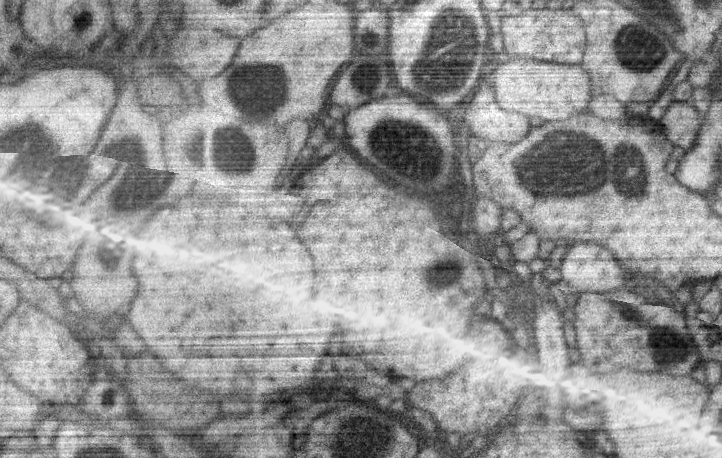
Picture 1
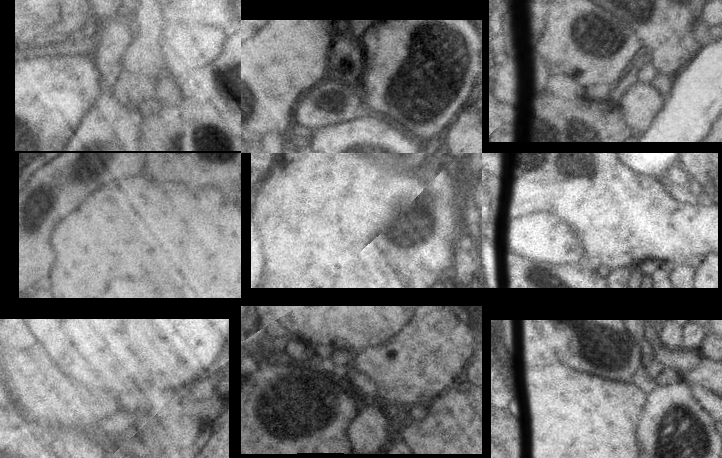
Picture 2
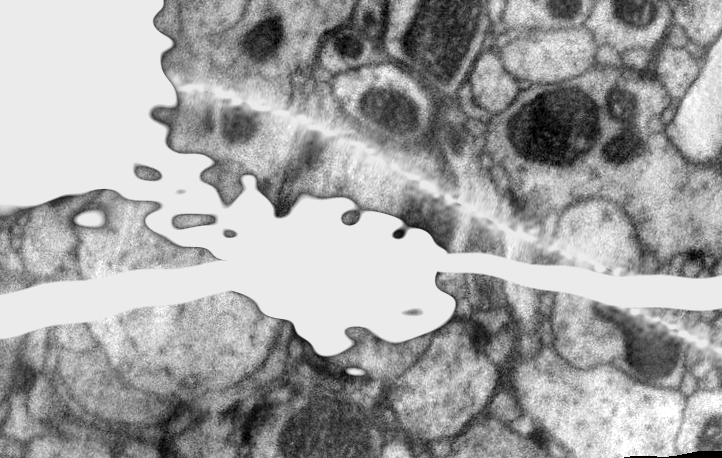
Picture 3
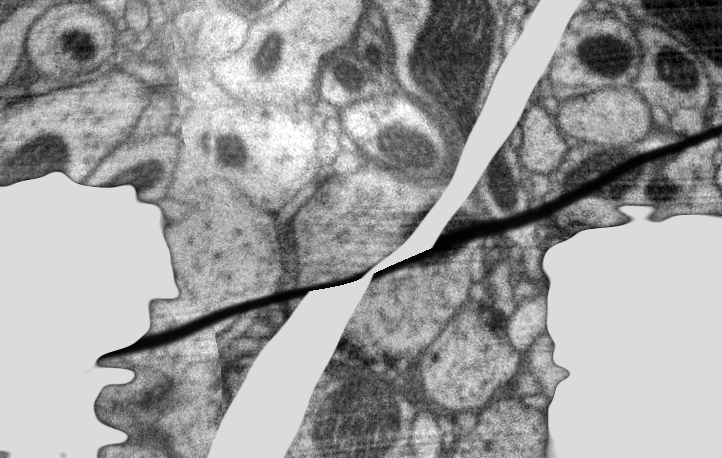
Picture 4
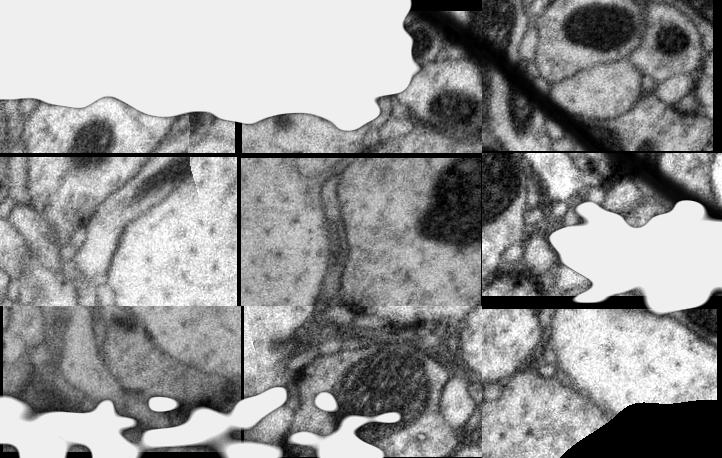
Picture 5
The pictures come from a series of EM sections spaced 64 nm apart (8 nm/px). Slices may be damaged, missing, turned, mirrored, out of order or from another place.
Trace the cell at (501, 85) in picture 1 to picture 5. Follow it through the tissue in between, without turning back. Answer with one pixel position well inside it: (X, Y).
(611, 90)

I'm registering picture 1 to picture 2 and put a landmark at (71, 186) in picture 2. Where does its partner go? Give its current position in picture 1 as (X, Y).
(123, 209)

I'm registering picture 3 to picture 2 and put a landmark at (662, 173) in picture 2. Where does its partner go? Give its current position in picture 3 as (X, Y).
(708, 154)

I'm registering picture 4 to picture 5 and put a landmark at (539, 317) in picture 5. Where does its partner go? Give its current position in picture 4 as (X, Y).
(511, 348)

